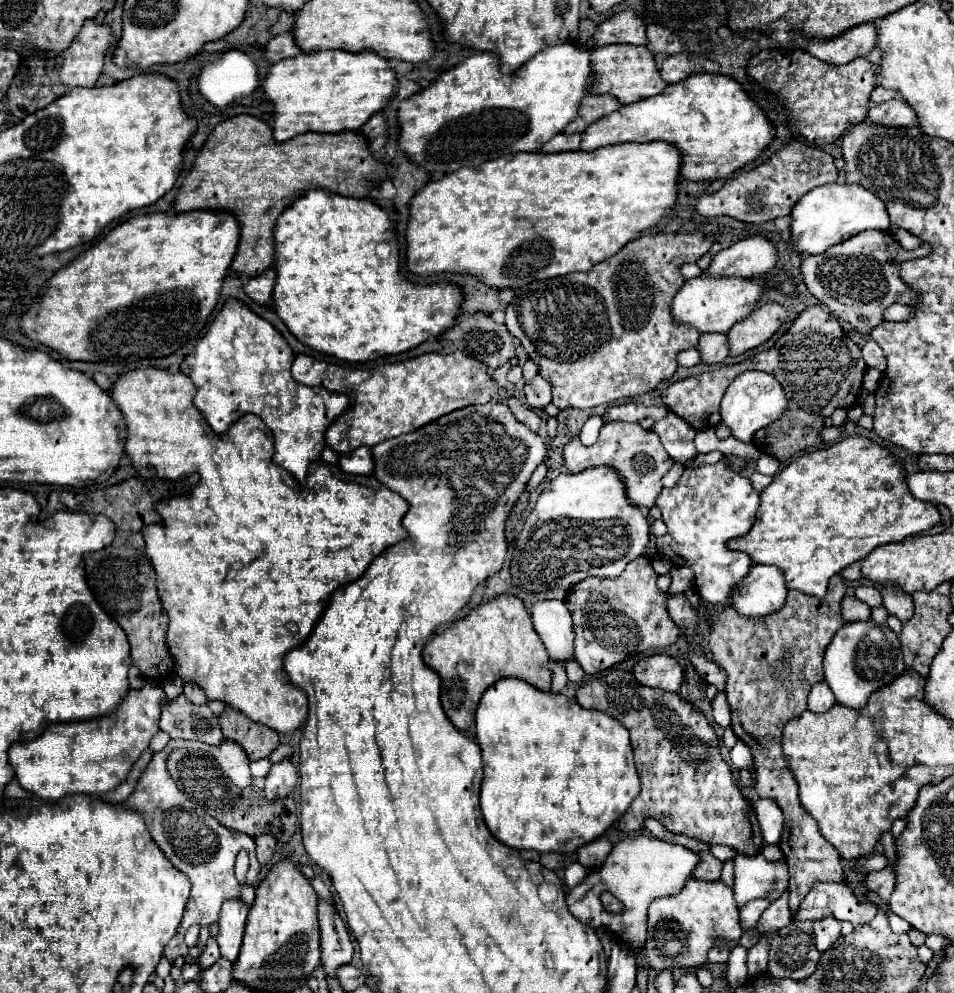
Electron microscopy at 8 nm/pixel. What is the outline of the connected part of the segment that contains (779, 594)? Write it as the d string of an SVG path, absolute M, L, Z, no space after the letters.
M756 564L746 580L734 590L732 606L744 616L766 616L784 606L786 594L788 588L782 570Z

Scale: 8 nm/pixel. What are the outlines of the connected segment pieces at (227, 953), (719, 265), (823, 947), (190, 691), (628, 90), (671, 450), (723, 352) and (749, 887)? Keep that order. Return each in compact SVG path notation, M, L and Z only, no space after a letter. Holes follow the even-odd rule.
M226 900L222 904L220 920L218 920L220 930L218 930L216 942L220 946L220 954L230 962L234 962L238 958L248 910L250 910L250 906L244 904L242 900Z
M750 236L718 252L704 274L762 278L776 268L776 262L778 262L776 246L764 236Z
M820 920L814 922L814 944L820 954L824 954L838 938L840 938L840 922L838 920Z
M184 680L184 696L190 700L190 702L196 702L198 705L204 705L208 703L204 691L192 680Z
M610 44L602 48L594 48L590 54L592 64L592 94L610 94L620 104L632 104L636 100L644 100L660 94L666 88L666 82L660 80L660 72L656 68L654 58L646 46L630 46L630 44Z
M668 412L662 420L658 420L652 430L660 436L666 452L674 458L674 462L686 464L690 458L696 456L694 448L696 430L682 418L674 416L672 412Z
M702 333L698 342L700 362L722 364L728 358L728 340L724 334Z
M736 854L734 864L736 864L734 898L738 906L744 906L754 898L766 898L774 902L788 890L790 874L786 860L768 862L764 860L762 854L756 856ZM776 880L778 880L778 890L776 890Z

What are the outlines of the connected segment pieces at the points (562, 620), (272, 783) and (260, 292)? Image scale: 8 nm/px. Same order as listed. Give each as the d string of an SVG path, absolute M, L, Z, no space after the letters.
M540 600L532 606L532 622L550 658L566 660L572 656L574 628L570 610L562 600Z
M288 758L274 764L264 782L266 800L286 798L296 788L296 784L298 784L298 770L296 770L296 766L292 766L292 762Z
M268 268L266 272L262 272L260 276L254 276L246 282L244 292L248 298L252 298L256 304L268 304L272 298L272 290L274 290L274 280L276 280L276 270Z

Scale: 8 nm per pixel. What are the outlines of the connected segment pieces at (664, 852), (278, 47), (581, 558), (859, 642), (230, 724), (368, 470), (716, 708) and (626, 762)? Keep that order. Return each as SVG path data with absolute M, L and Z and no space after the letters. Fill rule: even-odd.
M648 836L626 838L612 848L602 868L590 872L576 888L568 892L568 910L580 922L592 928L606 928L612 934L620 936L622 942L628 944L632 950L640 950L646 942L646 912L650 902L662 896L678 894L698 864L700 856L684 846L662 842L658 838ZM604 890L624 904L626 910L622 914L610 914L602 908L600 894Z
M290 32L274 36L264 46L264 58L268 62L278 62L278 60L284 60L284 58L290 58L290 56L296 56L296 54L300 54L300 48L296 46L296 42L294 42Z
M610 466L588 468L578 474L558 474L540 494L534 510L512 548L512 578L526 592L542 594L552 588L570 588L586 576L616 578L628 562L648 546L646 516L630 502L626 484Z
M866 620L866 622L848 622L844 624L838 634L834 636L832 644L826 648L824 652L824 678L826 684L830 686L830 690L836 696L836 702L854 710L860 710L868 704L868 698L872 692L884 688L886 684L890 684L894 678L898 678L904 672L904 658L902 658L902 650L900 650L900 642L898 636L888 628L888 626L876 626L874 622Z
M230 706L220 716L220 724L224 738L240 744L250 760L268 758L280 744L278 732L274 732L268 726L252 722L248 716L244 716L238 710L232 710Z
M368 446L356 448L354 452L348 452L346 456L340 456L340 468L348 474L362 474L368 476L374 472L374 460Z
M718 692L716 700L712 702L712 716L714 716L714 722L720 724L722 728L730 726L730 706L726 702L726 694Z
M502 678L482 694L478 710L476 710L476 740L478 740L478 746L482 748L482 760L484 760L480 806L482 806L486 826L494 838L498 838L502 844L516 848L516 850L528 848L528 850L536 850L536 852L560 852L560 854L576 852L580 846L590 844L592 840L600 838L618 818L622 818L622 814L630 808L632 800L640 794L640 776L634 766L630 738L628 738L626 728L618 720L614 720L608 714L602 714L598 710L586 710L576 700L570 700L562 694L552 694L552 692L542 694L534 686L526 684L524 680Z

